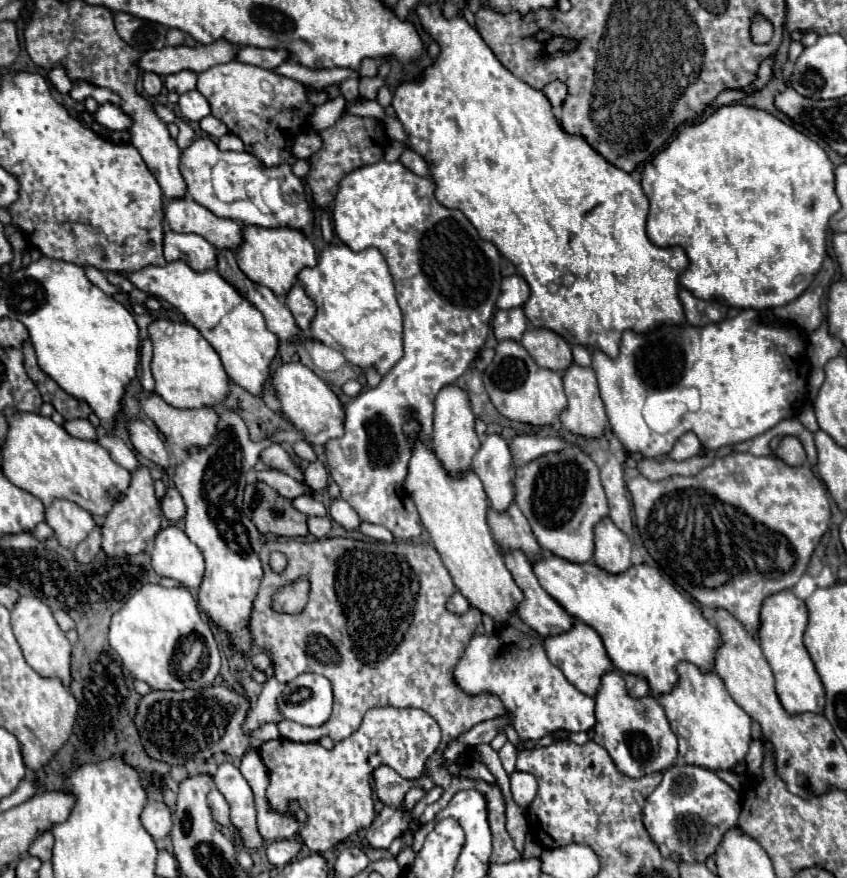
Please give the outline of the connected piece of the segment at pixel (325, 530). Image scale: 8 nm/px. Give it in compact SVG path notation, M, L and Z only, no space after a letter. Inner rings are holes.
M309 516L307 526L309 526L309 532L315 538L325 538L331 530L331 518L327 518L327 516Z

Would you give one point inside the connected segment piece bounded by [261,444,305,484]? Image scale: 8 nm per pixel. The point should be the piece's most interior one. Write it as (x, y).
(275, 457)

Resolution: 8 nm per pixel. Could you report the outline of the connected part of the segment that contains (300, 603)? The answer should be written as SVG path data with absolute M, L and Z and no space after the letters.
M297 580L295 584L289 584L287 588L275 594L273 608L277 612L301 612L307 602L307 592L309 592L307 580Z

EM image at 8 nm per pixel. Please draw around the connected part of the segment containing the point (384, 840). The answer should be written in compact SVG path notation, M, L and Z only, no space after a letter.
M383 808L373 824L367 828L367 842L371 848L389 848L393 838L407 832L407 824L411 820L411 814L405 814L401 808Z

